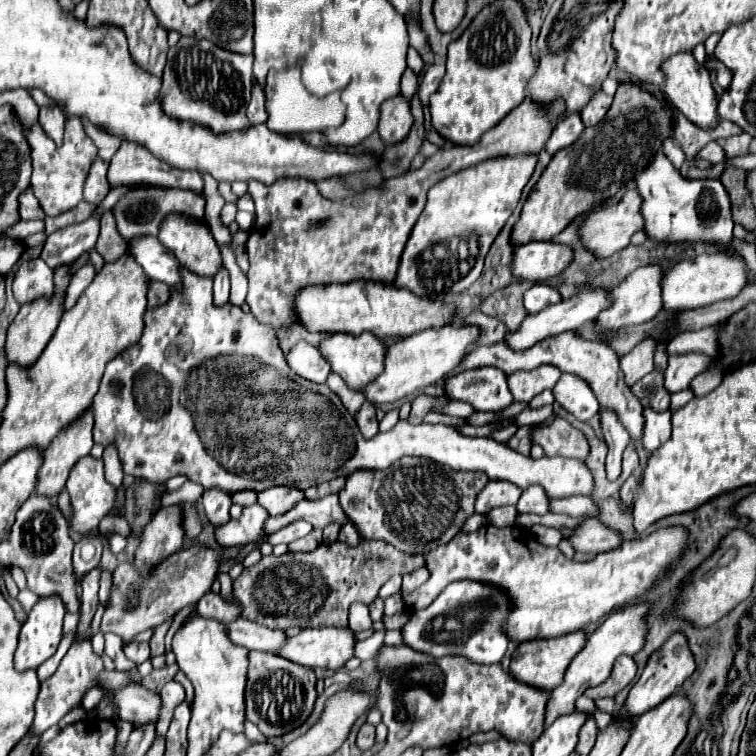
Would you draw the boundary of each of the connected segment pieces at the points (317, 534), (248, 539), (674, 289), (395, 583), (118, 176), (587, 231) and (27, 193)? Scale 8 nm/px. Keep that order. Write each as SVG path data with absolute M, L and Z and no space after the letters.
M313 529L307 537L289 543L289 551L291 551L291 553L297 553L297 551L301 551L301 553L315 551L315 549L319 547L319 543L321 543L321 531L319 531L319 529Z
M257 505L245 507L237 521L229 519L225 525L215 529L215 541L221 547L263 543L267 539L267 535L263 533L265 519L267 519L267 513L263 513L263 509L259 509Z
M725 253L697 255L695 259L681 261L673 265L661 279L663 289L663 309L669 313L681 313L687 309L699 309L713 305L717 301L735 297L747 285L745 261L741 257L731 257Z
M395 575L395 577L391 577L391 579L379 589L379 597L381 597L381 599L387 599L387 597L395 595L399 589L401 589L401 575Z
M123 141L119 151L113 155L111 165L109 165L109 183L111 187L117 185L135 185L135 183L149 183L149 185L161 185L161 187L181 187L181 189L191 189L201 193L203 191L203 179L201 173L197 171L183 171L177 169L161 159L157 159L147 147L133 143L133 141Z
M631 189L621 197L619 203L589 211L587 217L581 221L577 233L579 233L583 247L595 259L605 259L605 257L611 257L617 251L623 251L629 245L631 235L635 231L641 231L641 229L643 229L643 217L639 217L639 193L637 193L637 189Z
M31 187L25 189L19 195L19 215L21 215L23 221L29 221L29 219L45 219L45 213L43 213L37 197L33 195Z

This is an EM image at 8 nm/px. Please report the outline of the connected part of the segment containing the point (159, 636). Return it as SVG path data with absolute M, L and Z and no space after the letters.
M167 619L165 623L161 623L161 625L157 625L153 631L153 637L151 637L151 641L149 641L149 647L151 647L151 655L155 657L155 655L163 655L165 653L165 633L167 633L167 629L171 627L171 623L173 623L173 619Z

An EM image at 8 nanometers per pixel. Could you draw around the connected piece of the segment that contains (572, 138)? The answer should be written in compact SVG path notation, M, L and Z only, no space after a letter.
M571 113L567 115L557 127L555 127L555 133L549 137L545 149L553 155L557 153L559 149L565 149L569 145L573 145L577 141L577 137L583 133L583 121L579 117L579 113Z

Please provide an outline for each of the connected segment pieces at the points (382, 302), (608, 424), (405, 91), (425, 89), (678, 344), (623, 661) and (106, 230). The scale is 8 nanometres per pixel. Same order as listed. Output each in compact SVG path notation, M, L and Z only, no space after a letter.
M351 281L331 285L307 285L295 297L297 321L311 333L351 333L365 331L379 339L407 337L423 329L441 329L455 317L455 307L445 301L431 301L413 295L395 285L379 285L377 281Z
M599 409L599 417L601 417L601 431L603 431L603 441L609 447L609 455L607 455L607 475L609 481L615 481L621 475L621 453L627 447L627 443L631 441L627 429L623 427L623 423L617 419L615 411L611 409Z
M407 69L405 75L403 75L403 81L401 81L401 95L407 103L411 103L415 91L417 91L417 77L413 75L411 69Z
M433 65L425 71L423 79L421 79L421 85L419 85L419 101L421 101L421 107L427 107L429 105L429 97L431 93L437 91L439 87L439 81L443 79L443 73L445 73L445 65Z
M707 327L707 329L695 331L695 333L683 333L667 345L667 351L669 353L699 351L709 357L715 357L717 355L717 327Z
M623 655L615 661L613 665L613 671L609 675L609 679L605 679L601 685L595 685L595 687L589 687L585 691L587 697L591 699L599 699L599 697L615 697L625 685L629 685L633 681L637 673L637 665L631 657Z
M103 213L101 223L99 223L99 239L97 239L97 253L105 259L105 263L117 261L125 251L127 251L127 241L123 241L123 237L119 237L117 229L115 229L115 219L111 217L111 213Z

